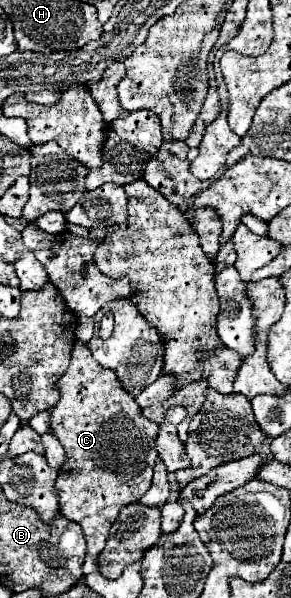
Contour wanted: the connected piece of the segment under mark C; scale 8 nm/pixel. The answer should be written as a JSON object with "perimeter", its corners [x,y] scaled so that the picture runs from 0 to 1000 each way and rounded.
{"perimeter":[[[268,574],[254,577],[241,614],[199,634],[192,647],[206,654],[206,671],[172,684],[172,721],[227,751],[227,771],[206,781],[186,814],[199,821],[213,861],[261,871],[289,888],[302,925],[282,952],[289,952],[289,962],[302,962],[337,952],[330,931],[357,918],[371,885],[405,865],[405,855],[419,851],[419,844],[474,838],[515,818],[529,771],[543,764],[529,754],[529,727],[543,727],[543,707],[488,694],[481,677],[419,647],[399,620],[330,607],[296,577],[268,577]]]}

